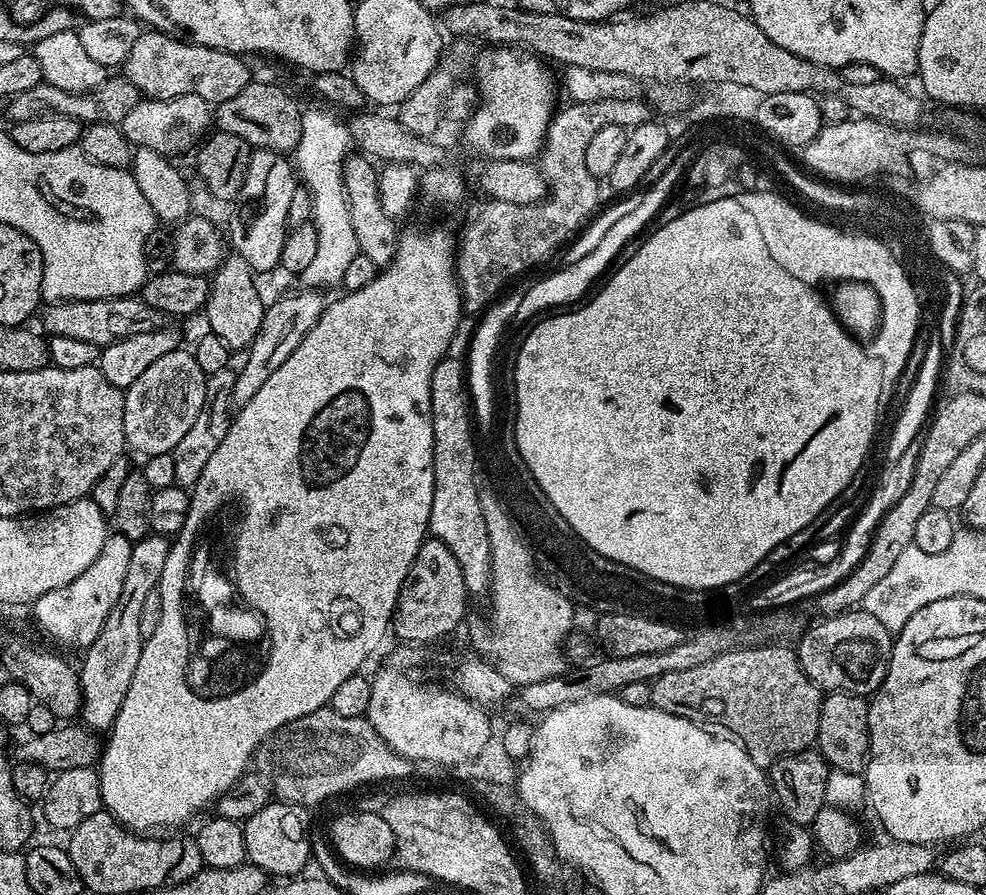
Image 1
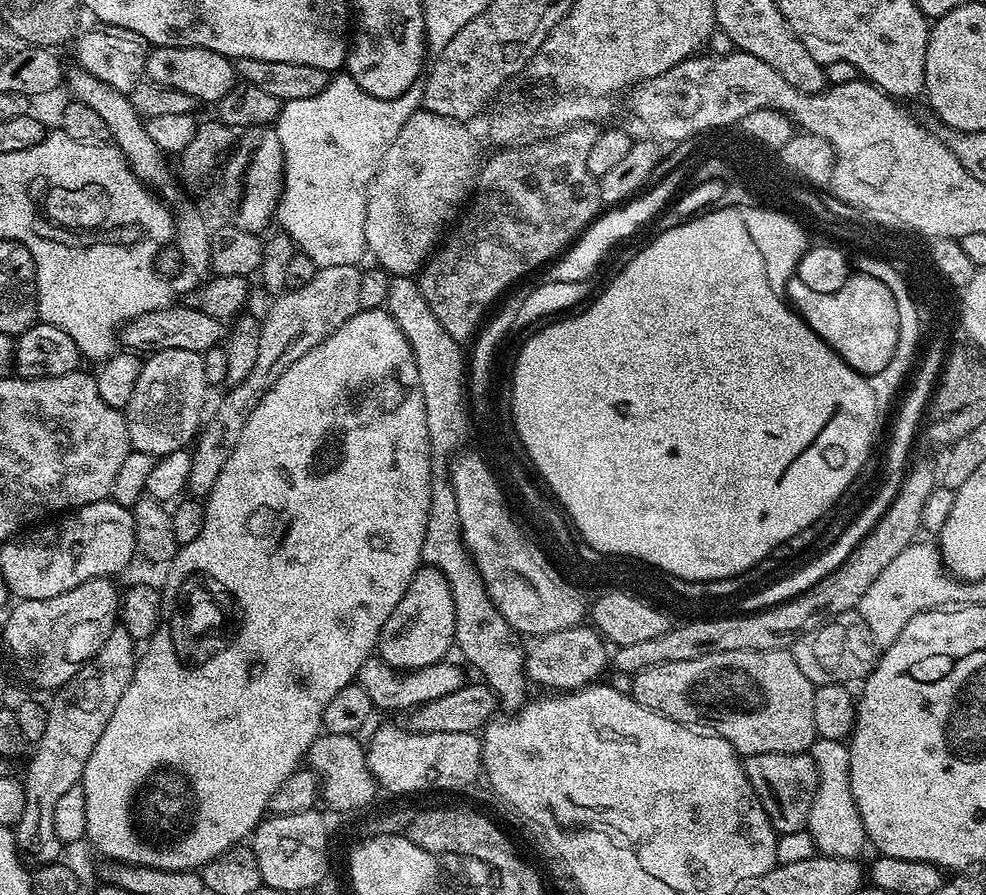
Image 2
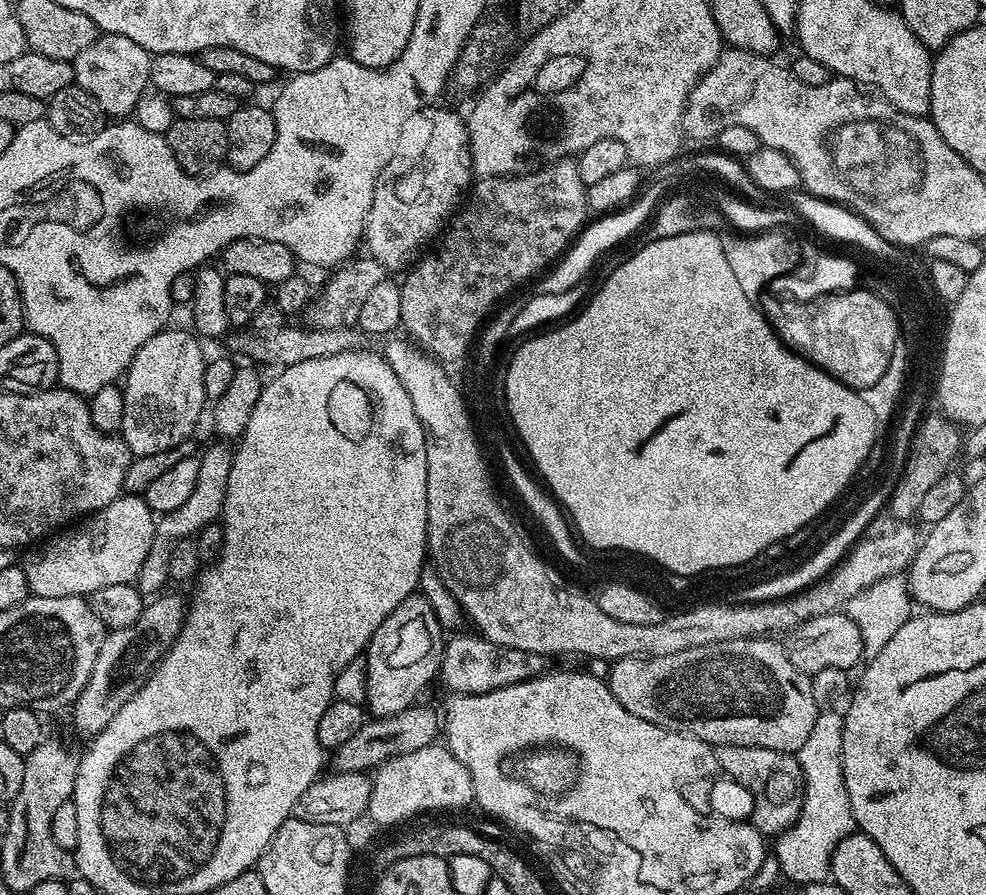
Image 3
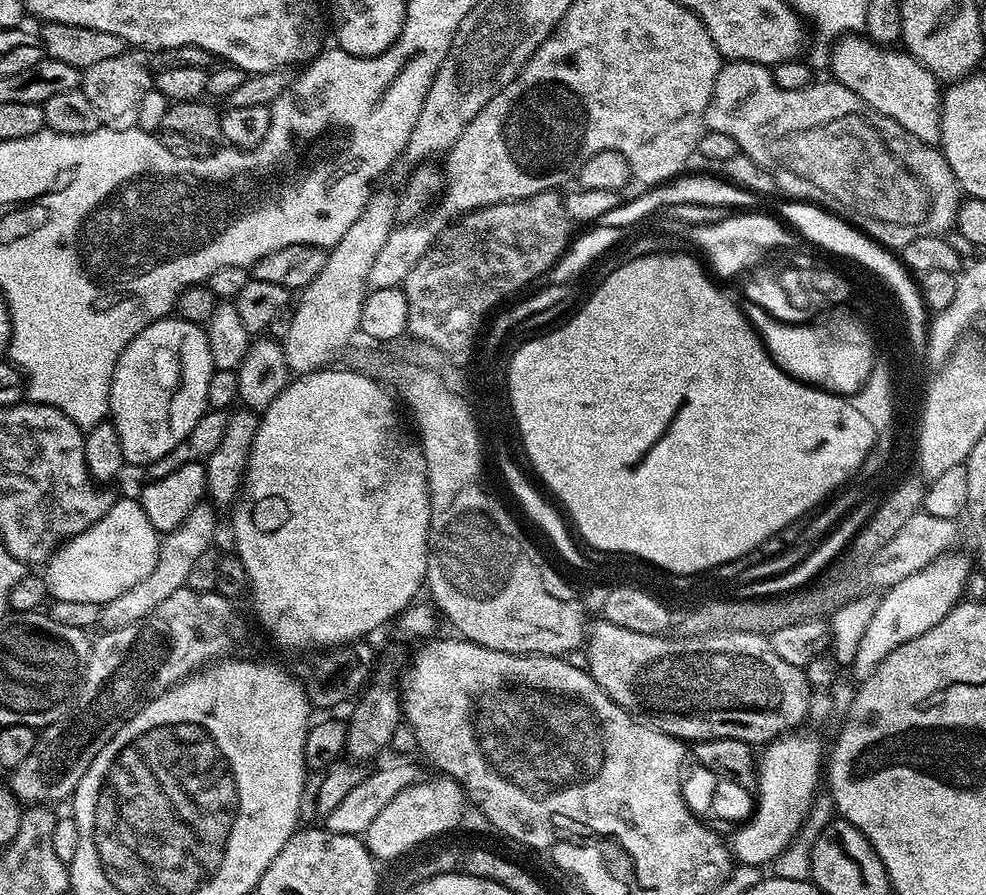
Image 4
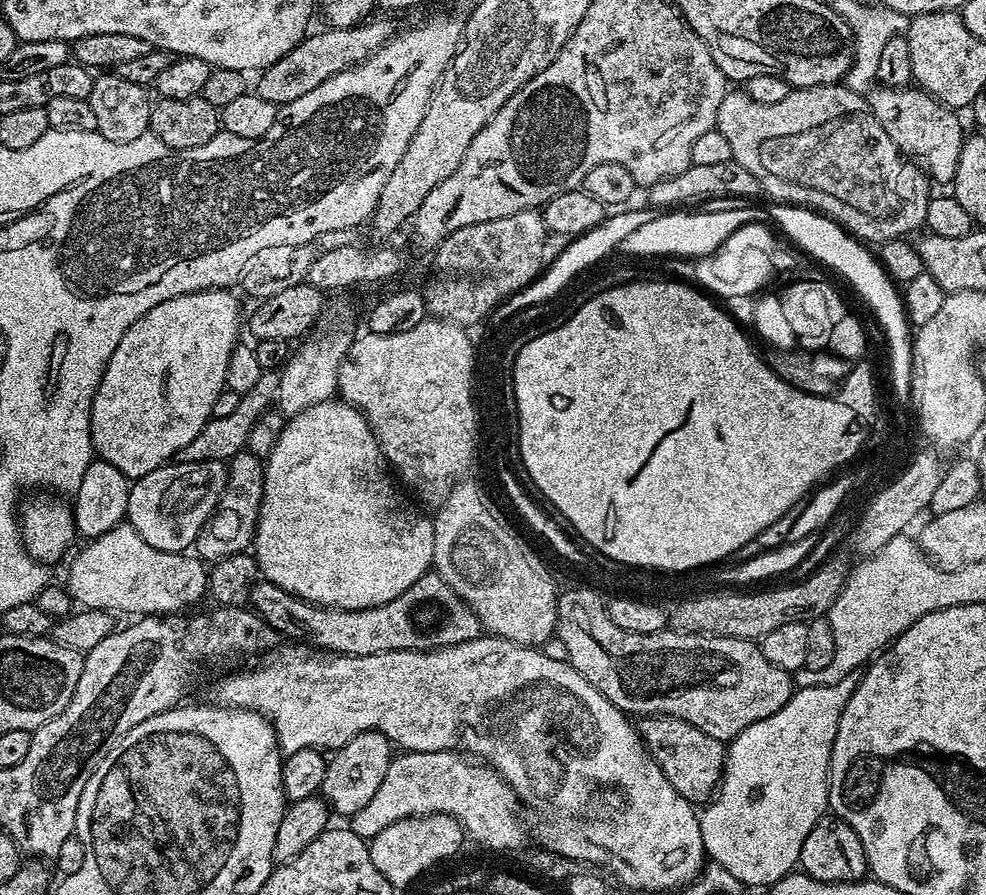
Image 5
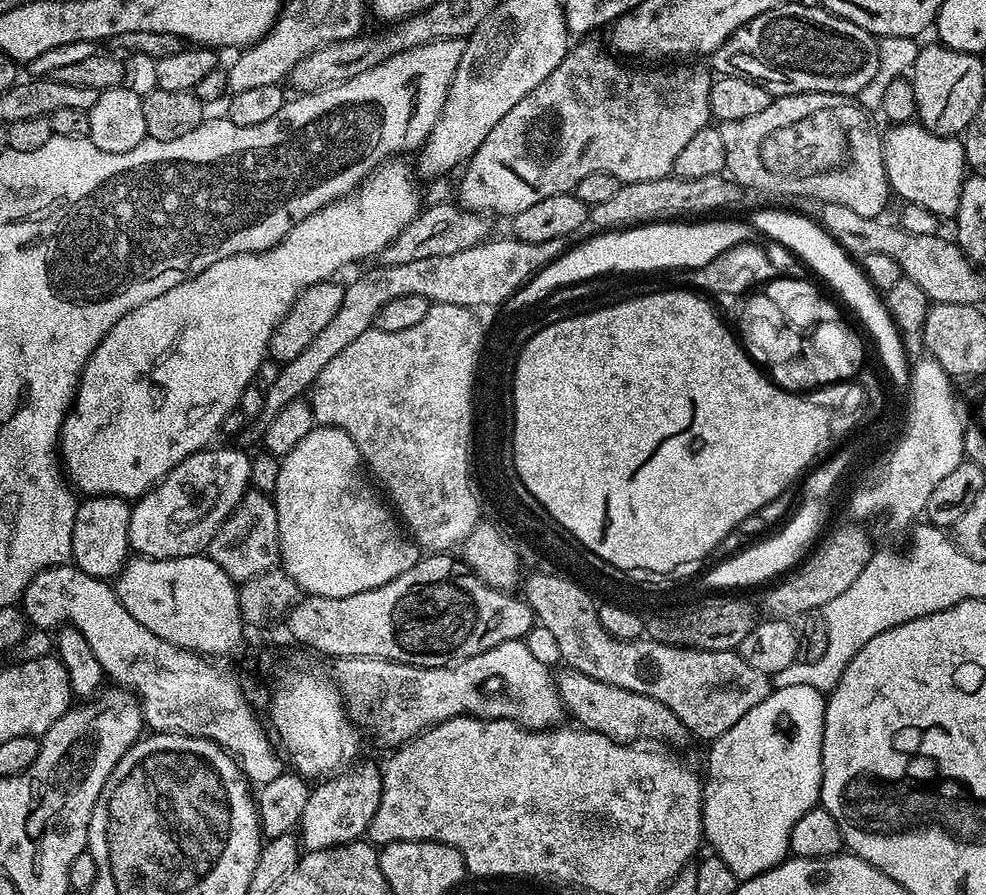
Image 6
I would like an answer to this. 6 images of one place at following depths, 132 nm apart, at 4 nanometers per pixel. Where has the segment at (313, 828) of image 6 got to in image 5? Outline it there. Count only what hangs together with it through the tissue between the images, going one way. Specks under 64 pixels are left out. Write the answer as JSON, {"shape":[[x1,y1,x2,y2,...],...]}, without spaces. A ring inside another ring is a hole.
{"shape":[[360,732,346,746,335,749,331,753,326,778,322,782,320,792,327,801,329,809,344,818,350,818,374,794,378,786,382,786,382,778,386,778,386,770,394,759,394,745,380,732]]}

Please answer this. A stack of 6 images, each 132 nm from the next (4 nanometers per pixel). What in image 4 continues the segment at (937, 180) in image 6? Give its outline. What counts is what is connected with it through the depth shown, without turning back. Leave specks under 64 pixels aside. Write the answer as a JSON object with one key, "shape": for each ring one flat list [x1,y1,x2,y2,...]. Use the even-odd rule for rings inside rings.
{"shape":[[845,34,832,48,832,72,835,83,854,90,878,114,894,118,902,130,910,130,914,138,933,146,940,143,940,102,942,84,926,66,922,66,907,50,875,44,864,34]]}

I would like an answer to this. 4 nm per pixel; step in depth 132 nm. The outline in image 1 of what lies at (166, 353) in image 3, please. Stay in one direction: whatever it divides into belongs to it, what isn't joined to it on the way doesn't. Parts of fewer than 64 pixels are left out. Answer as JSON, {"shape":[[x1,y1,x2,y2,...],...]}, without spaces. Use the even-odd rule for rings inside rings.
{"shape":[[191,351,162,354,154,366,140,375,124,392,124,439,129,449,137,448,145,457,171,452,185,437,204,408,207,394,204,371]]}

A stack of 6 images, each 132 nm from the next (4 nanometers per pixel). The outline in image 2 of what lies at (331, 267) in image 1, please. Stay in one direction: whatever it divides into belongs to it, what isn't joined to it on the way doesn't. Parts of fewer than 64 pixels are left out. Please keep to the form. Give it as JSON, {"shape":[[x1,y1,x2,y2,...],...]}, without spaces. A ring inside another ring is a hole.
{"shape":[[336,74,329,79,326,90,322,90,322,94,318,94,314,98,298,98,297,100,287,101,281,107,280,115,274,121,276,133,282,142,282,154,284,155,284,189,276,207,274,220,277,225,280,223,279,227,294,241,297,249,312,258,314,263,320,268,325,268,326,266,346,266,347,264,359,265,361,263,360,259,366,256,366,233,364,229,367,188,370,186,371,180,374,178,375,172,383,160,383,155,386,154,386,150,390,148,390,144,394,142,394,138,398,137,398,132,402,130,402,126,406,125,406,120,422,104,422,92,416,86,407,88,405,92,393,95,393,100,387,100,384,96,387,95,377,94,375,91,358,86,358,82,354,82,352,77,347,74]]}

